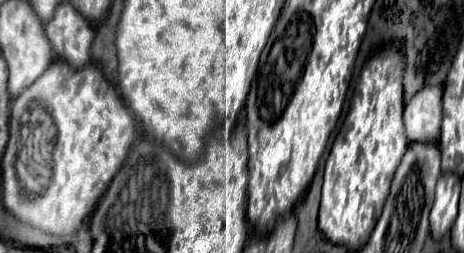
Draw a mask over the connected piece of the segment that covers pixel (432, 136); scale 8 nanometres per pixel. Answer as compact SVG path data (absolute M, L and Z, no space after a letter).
M422 87L404 107L404 125L410 141L438 141L442 121L442 87Z

